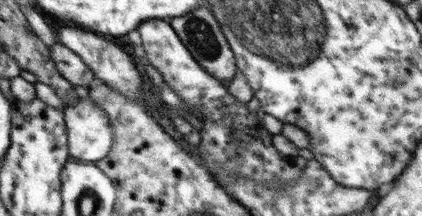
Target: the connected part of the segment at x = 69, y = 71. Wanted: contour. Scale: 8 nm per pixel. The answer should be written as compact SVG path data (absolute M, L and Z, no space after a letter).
M59 41L51 47L55 62L61 73L76 86L90 88L98 75L87 65L87 62L70 47Z

